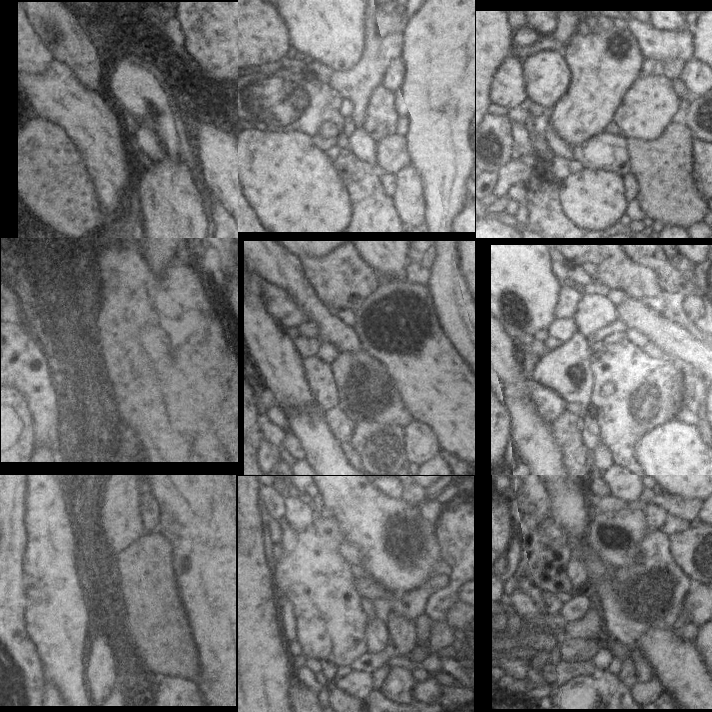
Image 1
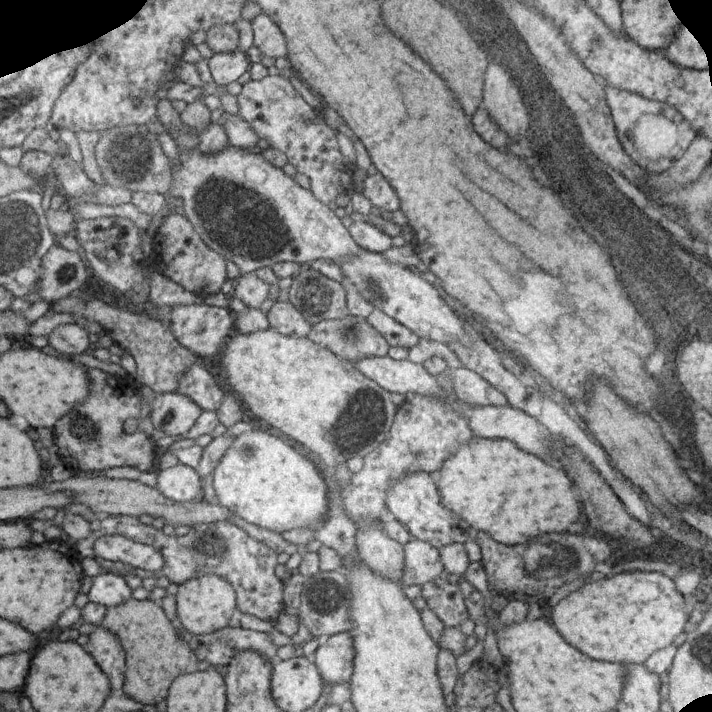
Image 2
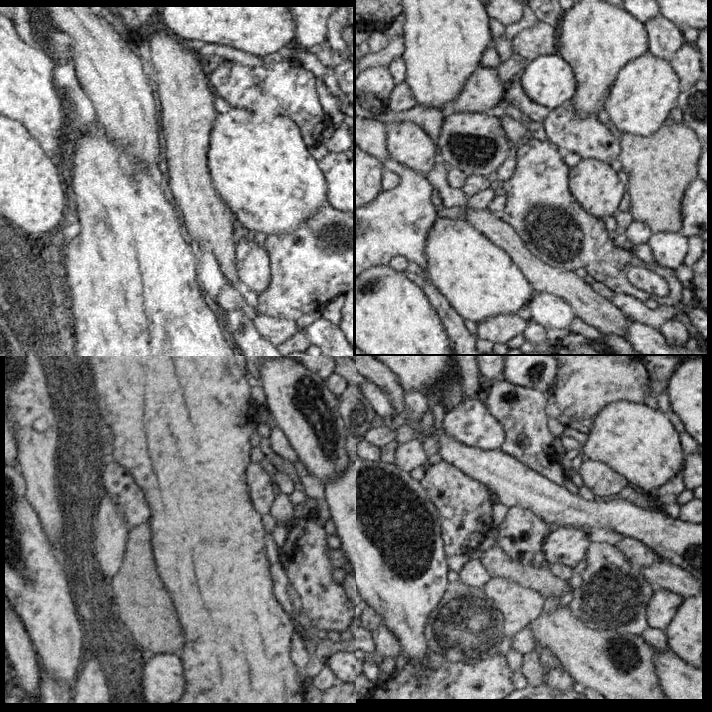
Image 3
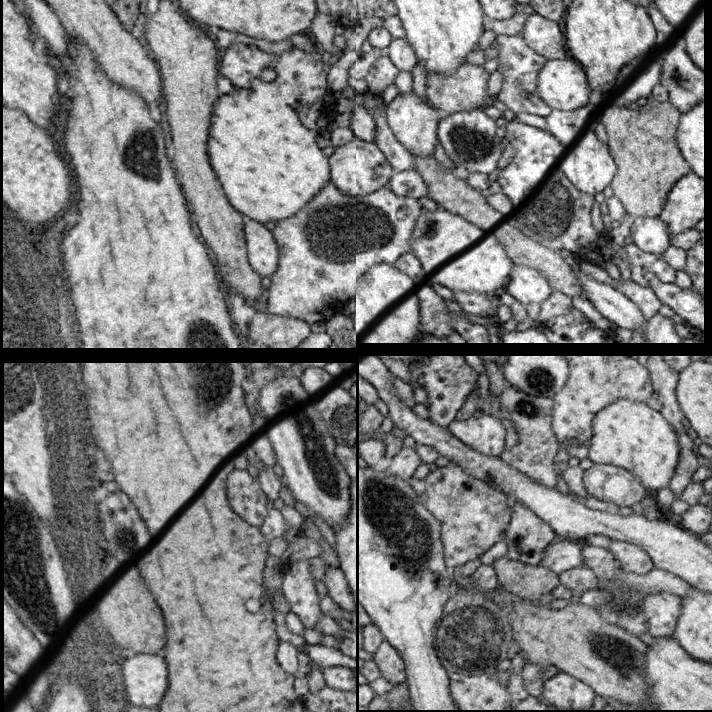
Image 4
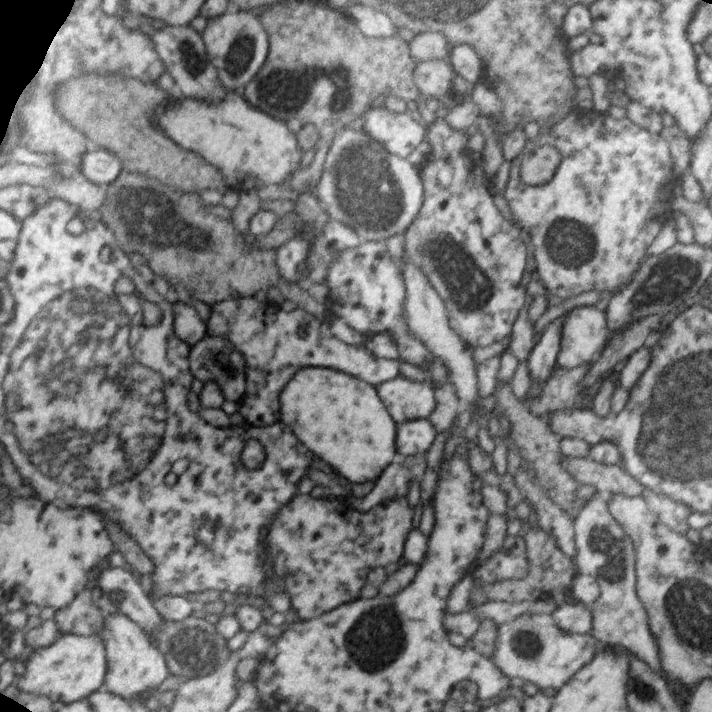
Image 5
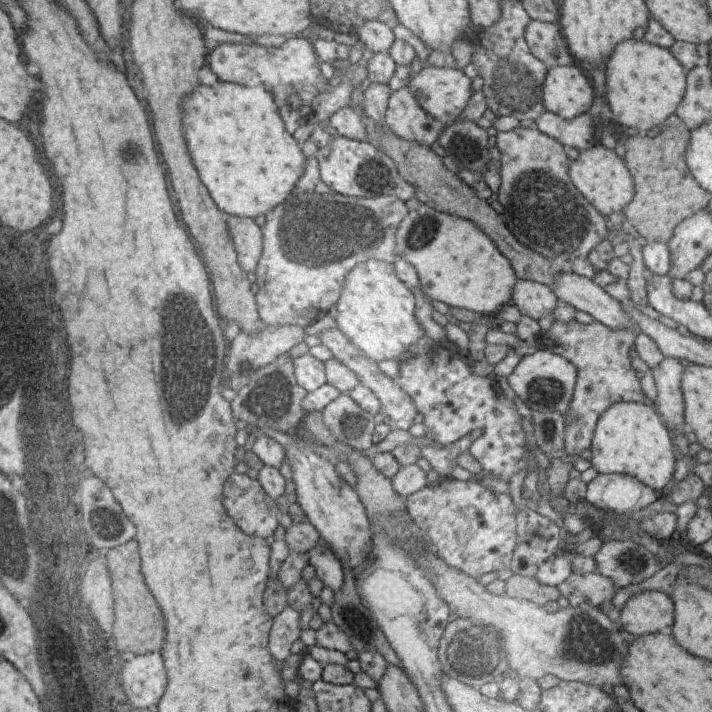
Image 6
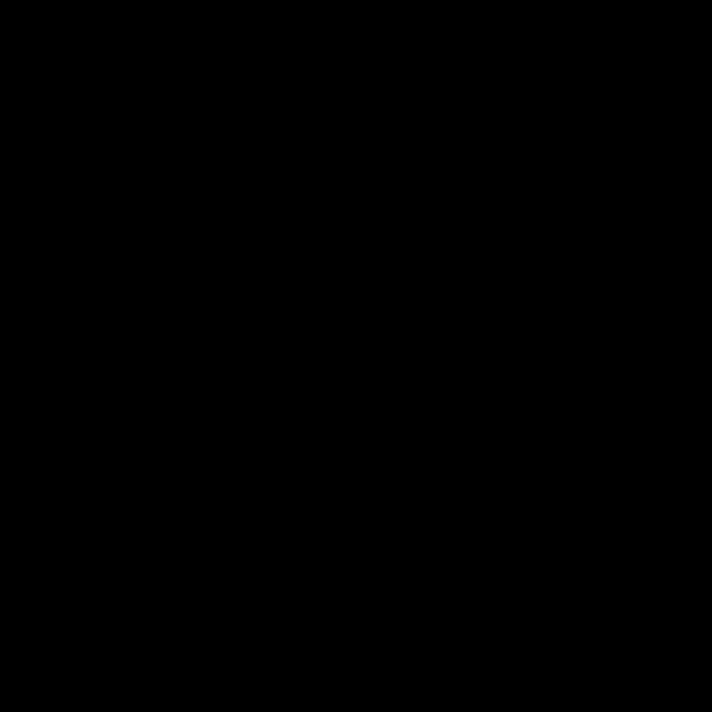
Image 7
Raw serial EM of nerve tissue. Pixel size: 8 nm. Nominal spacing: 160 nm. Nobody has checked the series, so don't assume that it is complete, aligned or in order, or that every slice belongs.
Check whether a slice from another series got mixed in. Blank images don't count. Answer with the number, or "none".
5

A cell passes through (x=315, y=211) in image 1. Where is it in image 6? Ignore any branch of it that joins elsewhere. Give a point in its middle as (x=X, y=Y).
(x=237, y=142)

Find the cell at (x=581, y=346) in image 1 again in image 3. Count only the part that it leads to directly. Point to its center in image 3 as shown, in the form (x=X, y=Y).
(x=532, y=364)

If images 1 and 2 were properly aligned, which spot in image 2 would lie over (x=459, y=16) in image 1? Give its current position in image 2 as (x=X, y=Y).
(x=395, y=691)

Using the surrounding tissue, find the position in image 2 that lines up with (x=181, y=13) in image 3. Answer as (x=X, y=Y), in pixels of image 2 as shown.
(x=660, y=600)

